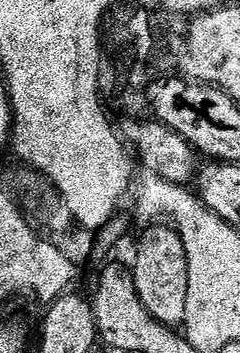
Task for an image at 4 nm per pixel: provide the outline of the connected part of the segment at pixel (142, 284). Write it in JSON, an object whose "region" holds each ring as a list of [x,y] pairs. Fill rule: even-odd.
{"region":[[[154,223],[146,229],[138,243],[136,261],[132,264],[134,286],[144,307],[157,321],[171,327],[181,326],[185,319],[185,303],[188,299],[188,259],[183,239],[173,226],[166,223]]]}

